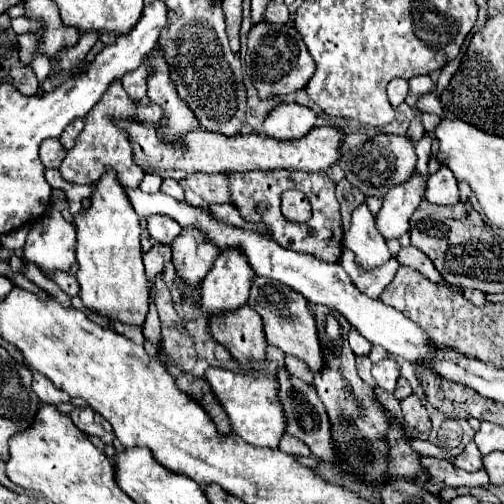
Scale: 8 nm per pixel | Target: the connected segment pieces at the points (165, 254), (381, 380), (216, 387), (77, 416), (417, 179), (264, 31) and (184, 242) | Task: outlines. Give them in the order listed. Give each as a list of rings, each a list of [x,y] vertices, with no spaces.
[[[158,244],[154,245],[156,247],[152,247],[148,253],[144,253],[144,263],[146,263],[146,275],[148,275],[148,279],[150,279],[150,283],[152,283],[152,301],[154,301],[154,297],[156,297],[156,285],[154,285],[154,279],[156,279],[156,275],[164,269],[164,263],[166,261],[170,261],[168,257],[170,257],[170,247],[166,247],[166,245]]]
[[[384,359],[384,361],[380,361],[378,365],[372,367],[372,377],[374,377],[374,381],[380,389],[384,389],[386,393],[394,393],[396,381],[400,377],[400,369],[394,361]]]
[[[258,365],[258,373],[250,373],[250,375],[240,375],[240,373],[232,373],[228,369],[218,369],[218,367],[210,367],[204,373],[204,379],[208,381],[214,397],[220,401],[220,405],[224,407],[232,431],[242,437],[246,443],[254,445],[254,447],[270,447],[276,449],[280,443],[280,437],[284,435],[284,427],[286,427],[286,419],[284,419],[284,411],[276,399],[278,393],[278,379],[270,377],[268,373],[260,373],[264,371],[264,365]]]
[[[68,411],[66,415],[72,417],[74,425],[82,433],[90,437],[98,437],[104,445],[112,445],[114,431],[112,431],[112,425],[102,415],[96,415],[94,411]]]
[[[414,173],[414,177],[402,185],[396,185],[396,189],[384,197],[384,205],[376,215],[376,229],[386,241],[400,239],[404,233],[408,233],[410,217],[422,201],[424,189],[426,179]]]
[[[262,21],[254,25],[248,33],[246,67],[256,91],[260,93],[260,99],[268,99],[268,97],[278,97],[278,95],[288,95],[296,89],[304,89],[316,65],[294,27],[288,27],[288,25],[278,27],[278,25],[270,25]]]
[[[182,229],[170,247],[176,275],[190,287],[200,287],[200,281],[208,275],[208,269],[212,269],[220,255],[218,247],[212,245],[204,233],[190,229]]]

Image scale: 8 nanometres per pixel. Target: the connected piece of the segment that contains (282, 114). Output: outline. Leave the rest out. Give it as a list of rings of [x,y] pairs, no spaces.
[[[278,105],[268,119],[262,125],[262,131],[268,137],[280,139],[280,141],[290,141],[290,139],[300,139],[310,133],[310,129],[316,125],[316,115],[312,109],[302,107],[302,105]]]

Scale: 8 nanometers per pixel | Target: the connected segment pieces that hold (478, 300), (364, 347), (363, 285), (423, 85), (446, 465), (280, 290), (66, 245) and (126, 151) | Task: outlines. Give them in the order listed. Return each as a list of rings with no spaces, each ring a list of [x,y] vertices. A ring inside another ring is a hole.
[[[465,289],[464,296],[474,305],[478,307],[485,306],[488,301],[486,300],[485,293],[478,289]]]
[[[350,329],[350,333],[348,333],[348,343],[350,343],[350,347],[352,347],[352,351],[354,351],[356,357],[364,357],[364,355],[368,355],[370,349],[372,349],[372,343],[370,343],[368,339],[360,337],[360,333],[356,333],[356,329]]]
[[[344,249],[342,251],[342,257],[340,257],[340,265],[344,267],[344,271],[350,275],[350,279],[354,281],[354,285],[364,293],[364,295],[370,295],[372,299],[378,299],[380,293],[392,283],[400,263],[396,259],[390,259],[388,263],[380,265],[380,269],[374,269],[372,273],[368,273],[366,269],[360,269],[352,257],[352,251],[350,249]]]
[[[428,75],[412,77],[412,79],[408,81],[408,85],[410,85],[410,97],[408,97],[410,105],[414,105],[414,99],[416,99],[418,95],[428,93],[428,91],[434,91],[434,83],[432,83],[432,79],[430,79]]]
[[[422,455],[420,463],[432,475],[432,481],[436,483],[436,493],[446,485],[452,485],[452,487],[472,485],[472,487],[476,487],[476,485],[486,485],[488,483],[488,475],[486,475],[484,469],[480,469],[476,473],[466,473],[466,471],[456,469],[452,465],[452,461],[436,459],[436,457],[428,457],[428,455]]]
[[[254,277],[250,289],[250,307],[256,309],[264,321],[266,339],[270,345],[282,349],[286,355],[302,359],[312,371],[322,369],[322,349],[316,335],[316,321],[308,307],[308,301],[300,297],[294,289],[280,285],[278,281],[268,281],[268,277]]]
[[[51,208],[32,223],[22,259],[36,265],[44,277],[50,277],[54,271],[70,273],[76,267],[74,225],[64,221],[60,211]]]
[[[116,79],[108,87],[108,91],[102,95],[102,99],[92,107],[92,113],[88,113],[84,131],[78,135],[74,147],[68,149],[68,153],[60,165],[60,173],[66,181],[88,185],[92,181],[98,181],[106,173],[106,167],[110,167],[116,173],[116,179],[124,187],[140,185],[140,181],[144,179],[144,171],[134,163],[132,143],[128,141],[128,135],[116,125],[116,121],[120,121],[120,119],[136,121],[136,103],[126,95],[120,79]]]

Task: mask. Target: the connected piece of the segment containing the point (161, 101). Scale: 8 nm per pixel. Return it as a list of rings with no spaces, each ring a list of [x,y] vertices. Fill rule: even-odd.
[[[160,47],[152,49],[152,53],[148,53],[142,63],[152,67],[152,73],[146,79],[146,95],[150,103],[160,105],[164,111],[164,117],[158,125],[158,137],[164,143],[180,149],[180,145],[184,145],[184,137],[192,129],[202,129],[202,125],[196,121],[196,115],[186,105],[186,101],[176,93],[176,85],[172,85],[170,79],[168,61],[164,61],[164,53],[160,53]]]

